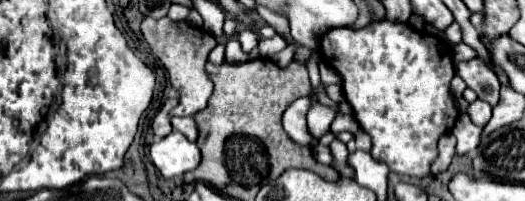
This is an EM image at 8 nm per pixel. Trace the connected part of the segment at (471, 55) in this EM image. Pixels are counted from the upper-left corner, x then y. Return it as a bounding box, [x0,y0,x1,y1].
[453,43,477,63]

